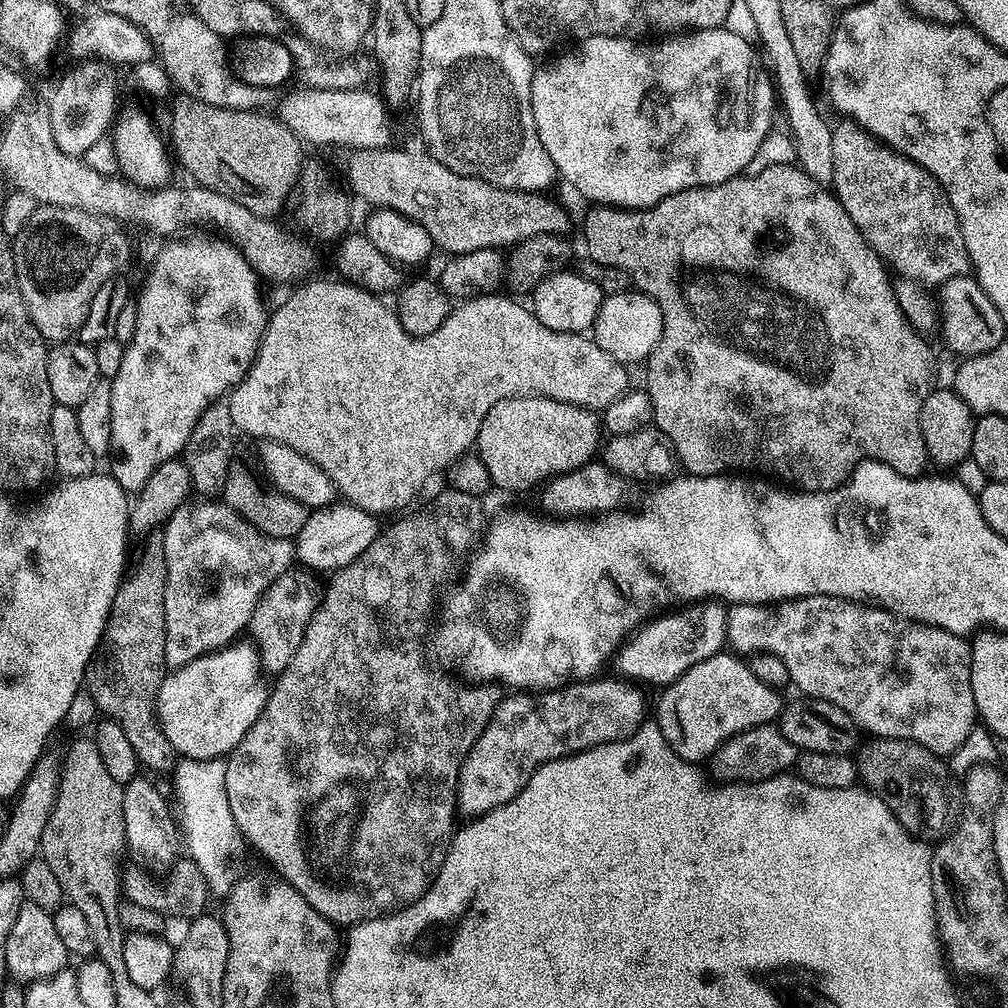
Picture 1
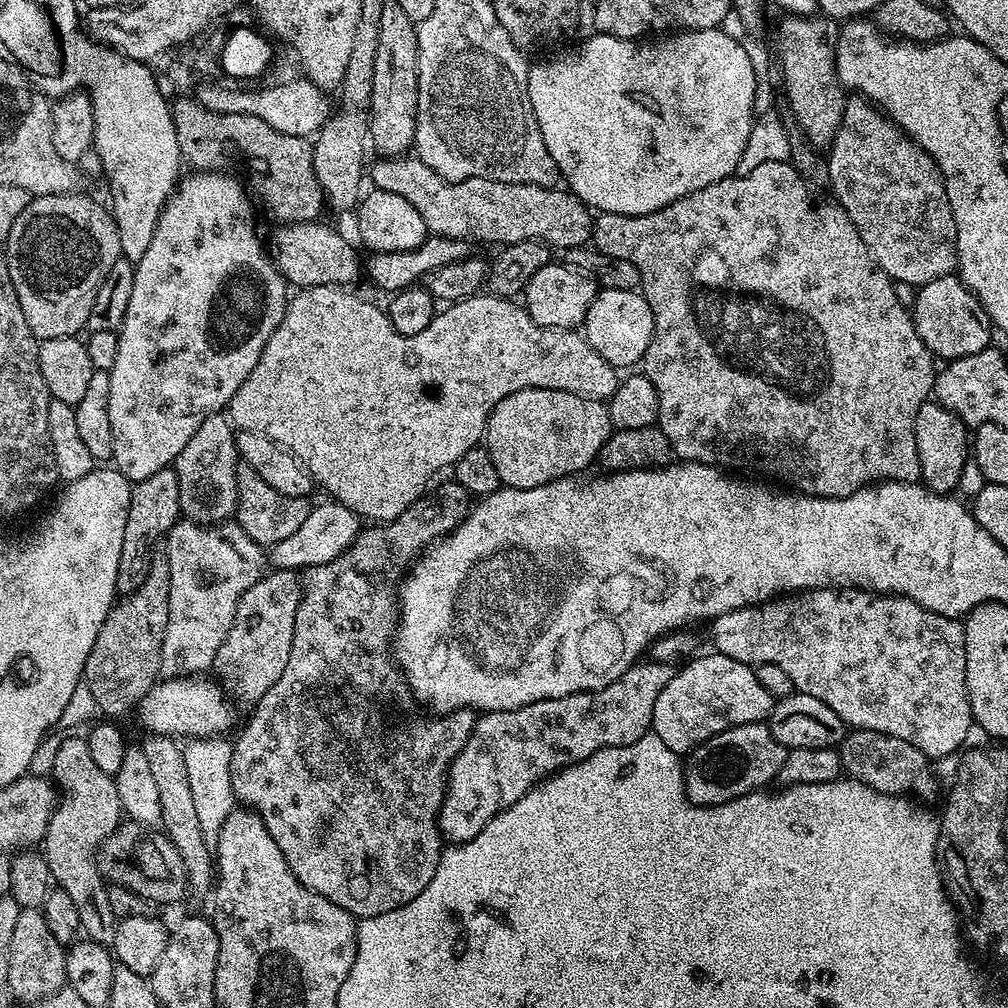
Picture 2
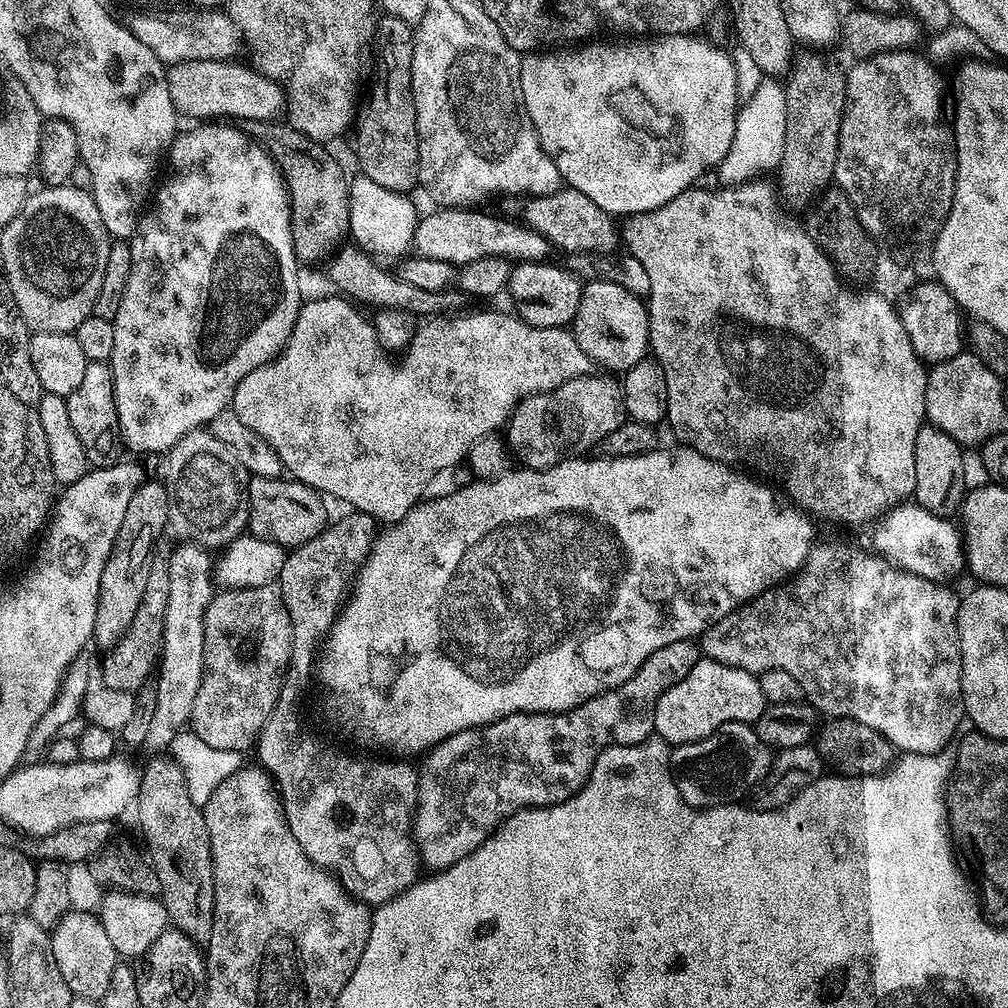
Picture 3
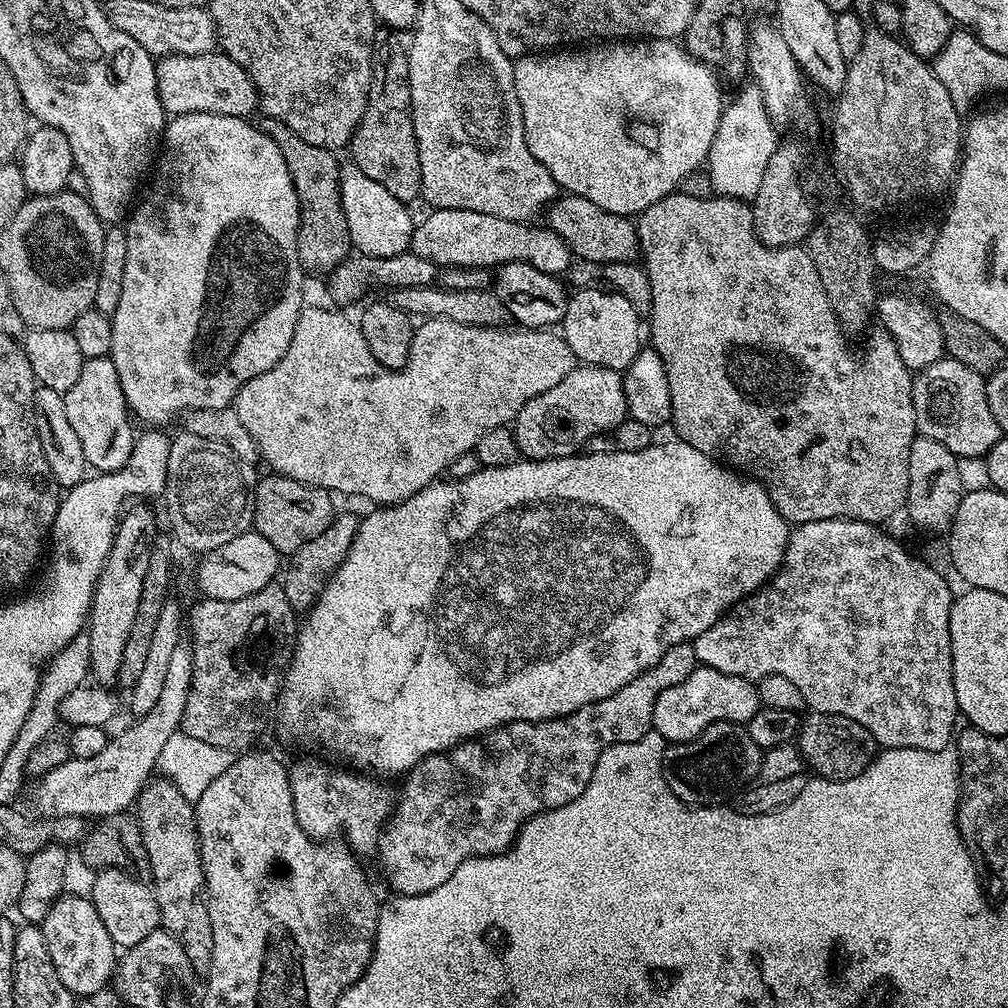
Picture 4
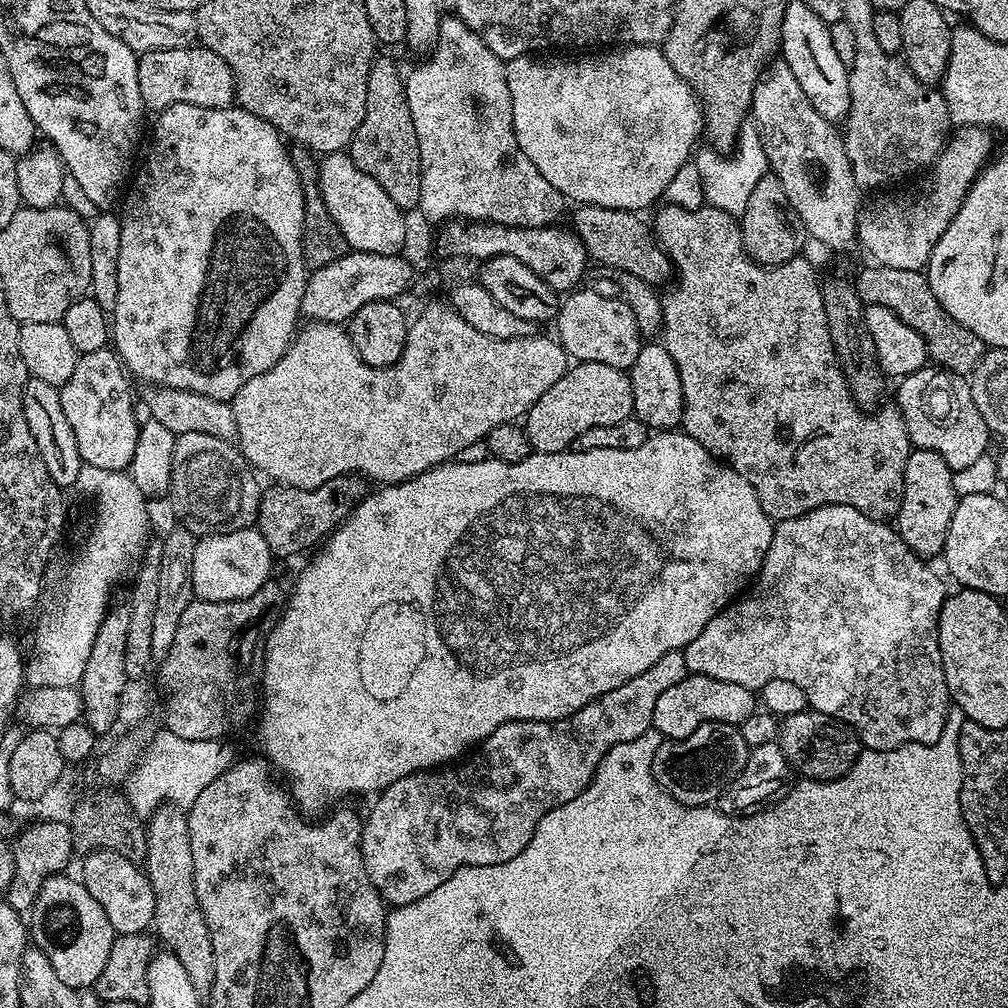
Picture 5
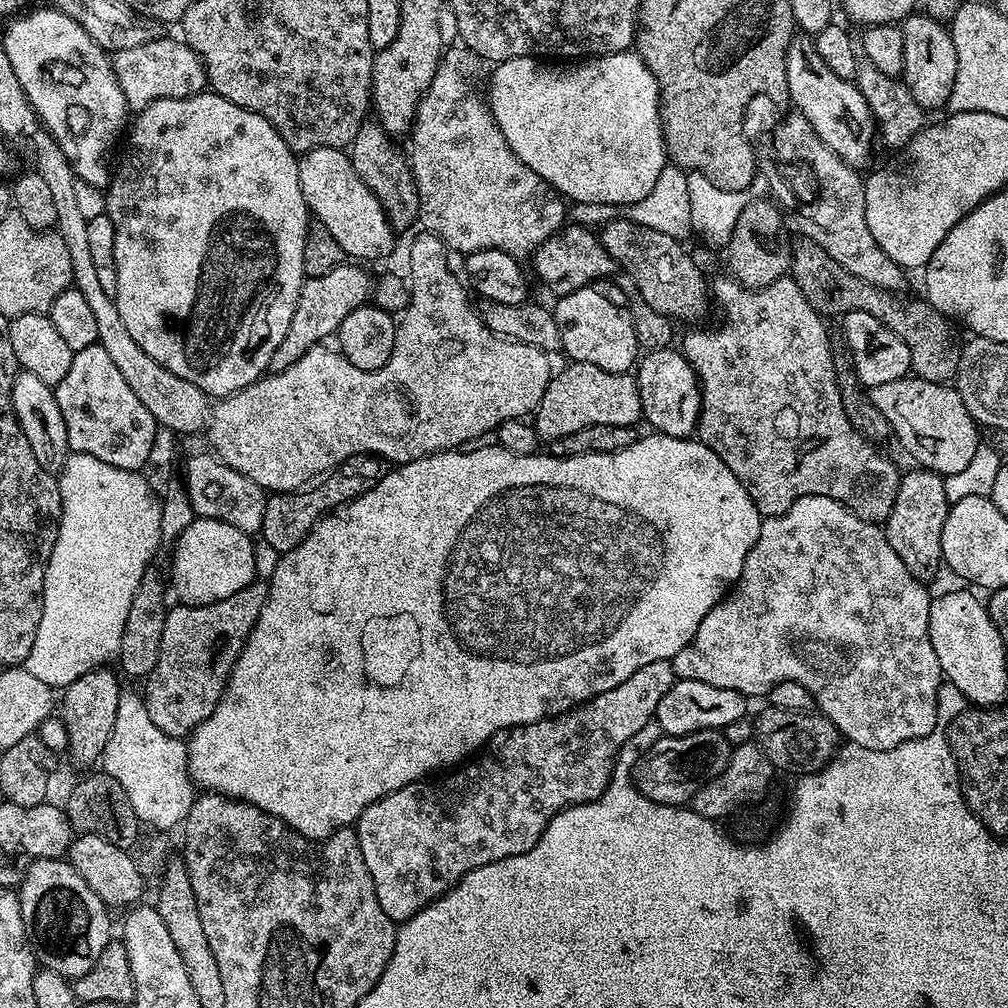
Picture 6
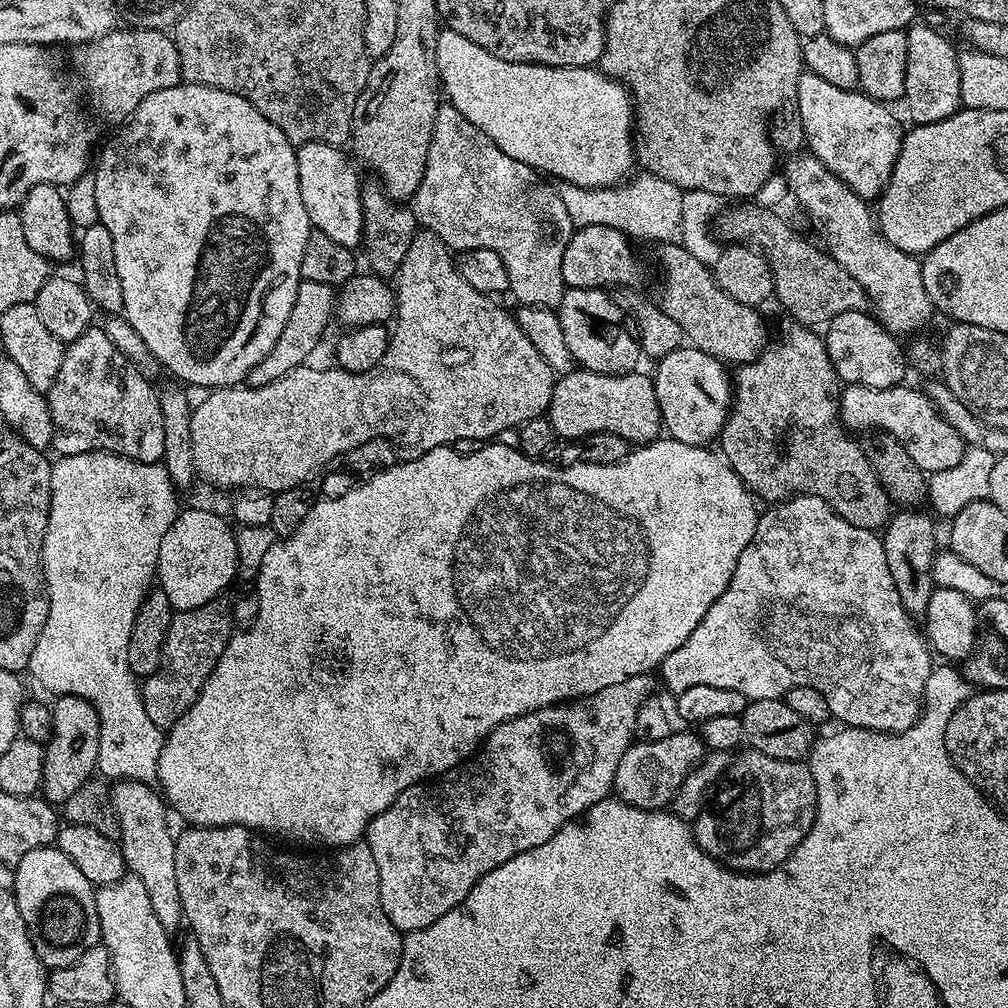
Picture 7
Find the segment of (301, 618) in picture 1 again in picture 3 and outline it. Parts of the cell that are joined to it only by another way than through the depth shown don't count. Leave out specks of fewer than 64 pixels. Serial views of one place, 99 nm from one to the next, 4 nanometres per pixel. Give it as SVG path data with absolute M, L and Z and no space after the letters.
M276 584L217 591L204 619L204 673L198 695L194 697L190 731L218 750L247 753L247 748L249 751L255 745L256 735L278 702L291 653L292 623L286 602Z

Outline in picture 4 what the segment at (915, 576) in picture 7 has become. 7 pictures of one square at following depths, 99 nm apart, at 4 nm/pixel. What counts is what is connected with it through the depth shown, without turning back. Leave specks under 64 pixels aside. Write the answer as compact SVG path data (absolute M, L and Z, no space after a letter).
M917 435L910 446L910 486L906 513L920 528L947 533L958 514L960 499L965 490L958 479L958 458L942 442Z

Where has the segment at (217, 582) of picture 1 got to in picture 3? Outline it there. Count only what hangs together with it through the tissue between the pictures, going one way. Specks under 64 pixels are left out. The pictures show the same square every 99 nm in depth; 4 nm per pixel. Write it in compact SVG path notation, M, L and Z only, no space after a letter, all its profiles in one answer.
M191 542L177 543L177 548L171 549L168 557L168 569L170 570L170 598L166 602L166 618L164 619L164 642L160 646L160 659L158 661L158 671L154 676L154 684L156 680L156 692L154 691L154 699L156 701L156 708L152 712L150 718L150 734L148 735L148 743L146 745L147 751L152 754L159 753L161 750L167 749L172 743L172 739L175 738L176 733L181 731L191 721L192 711L194 710L194 697L198 695L198 686L202 682L202 674L204 673L204 619L206 618L206 610L212 602L214 595L214 587L212 588L212 582L214 584L214 560L210 557L209 549Z

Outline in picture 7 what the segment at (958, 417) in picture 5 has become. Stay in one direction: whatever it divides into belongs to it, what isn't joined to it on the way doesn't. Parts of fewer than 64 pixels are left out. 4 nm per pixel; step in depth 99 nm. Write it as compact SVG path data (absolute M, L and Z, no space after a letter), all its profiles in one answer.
M857 384L847 385L840 392L839 423L852 434L864 434L869 430L889 432L898 438L898 442L902 442L902 446L906 446L906 454L910 454L910 458L914 458L914 462L918 462L926 474L954 466L964 453L964 439L958 430L954 430L954 426L950 426L950 422L946 422L946 418L942 418L942 414L938 414L927 394L904 387L867 388Z

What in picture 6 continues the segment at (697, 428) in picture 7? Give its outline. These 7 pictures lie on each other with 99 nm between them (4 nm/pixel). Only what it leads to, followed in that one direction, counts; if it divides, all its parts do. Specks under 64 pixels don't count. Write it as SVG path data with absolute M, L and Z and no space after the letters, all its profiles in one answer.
M675 347L658 348L647 353L648 356L639 361L638 383L642 416L648 420L649 429L662 436L691 437L696 432L696 423L700 420L700 377L692 369L692 364L685 358L683 351Z

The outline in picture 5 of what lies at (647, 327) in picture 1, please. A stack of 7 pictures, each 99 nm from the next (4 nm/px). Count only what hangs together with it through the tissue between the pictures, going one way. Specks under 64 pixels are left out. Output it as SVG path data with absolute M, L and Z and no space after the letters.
M580 291L563 297L554 321L555 335L564 351L576 362L602 362L602 366L631 369L642 347L642 333L630 306L615 295Z

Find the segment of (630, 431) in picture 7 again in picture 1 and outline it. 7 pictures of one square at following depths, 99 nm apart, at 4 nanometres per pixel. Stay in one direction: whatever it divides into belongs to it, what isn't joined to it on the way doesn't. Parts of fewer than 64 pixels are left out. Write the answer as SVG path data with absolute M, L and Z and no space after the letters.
M515 396L502 402L494 402L482 418L482 426L476 435L475 455L482 458L493 485L504 492L524 492L536 483L547 481L563 472L573 472L597 455L602 444L602 424L595 411L551 400L545 396Z

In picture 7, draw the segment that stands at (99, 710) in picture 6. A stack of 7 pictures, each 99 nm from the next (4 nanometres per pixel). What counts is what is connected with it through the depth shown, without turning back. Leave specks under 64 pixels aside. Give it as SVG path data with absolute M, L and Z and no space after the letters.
M56 696L54 702L56 704L51 705L52 737L44 745L40 792L49 804L63 806L66 798L70 798L82 782L93 779L97 771L100 719L94 705L80 696Z

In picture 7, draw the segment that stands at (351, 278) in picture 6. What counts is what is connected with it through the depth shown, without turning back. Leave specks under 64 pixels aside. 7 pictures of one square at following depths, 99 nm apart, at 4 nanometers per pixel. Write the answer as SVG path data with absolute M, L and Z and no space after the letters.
M301 280L298 294L294 298L294 306L290 310L290 316L282 334L276 345L253 368L248 369L246 373L247 383L254 388L266 386L270 382L278 382L278 378L282 378L301 367L307 361L304 359L315 350L316 343L319 342L320 335L323 334L324 327L328 324L328 318L330 320L333 317L337 299L338 296L333 285Z

